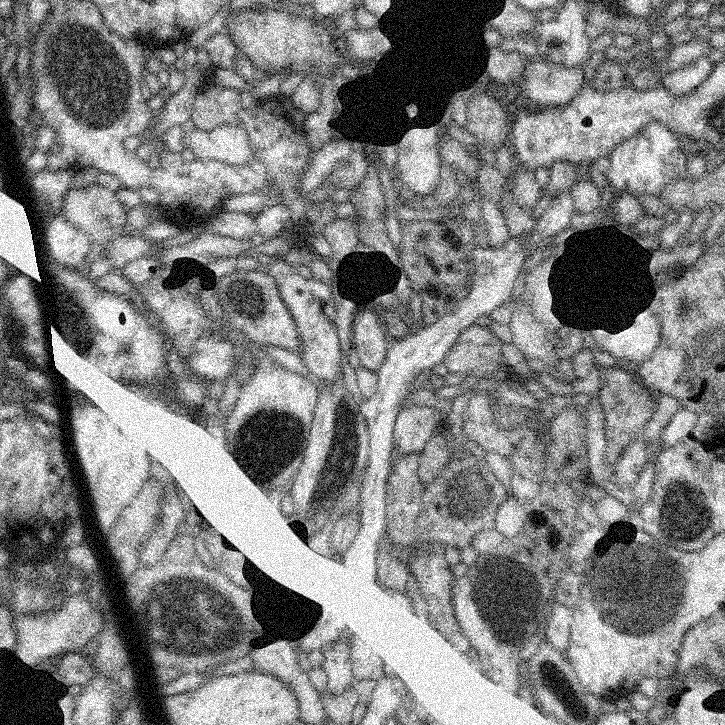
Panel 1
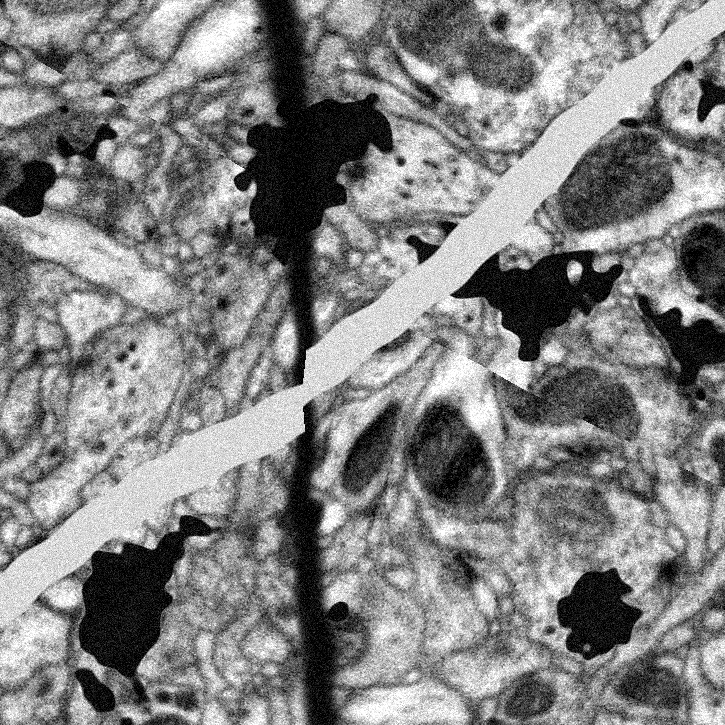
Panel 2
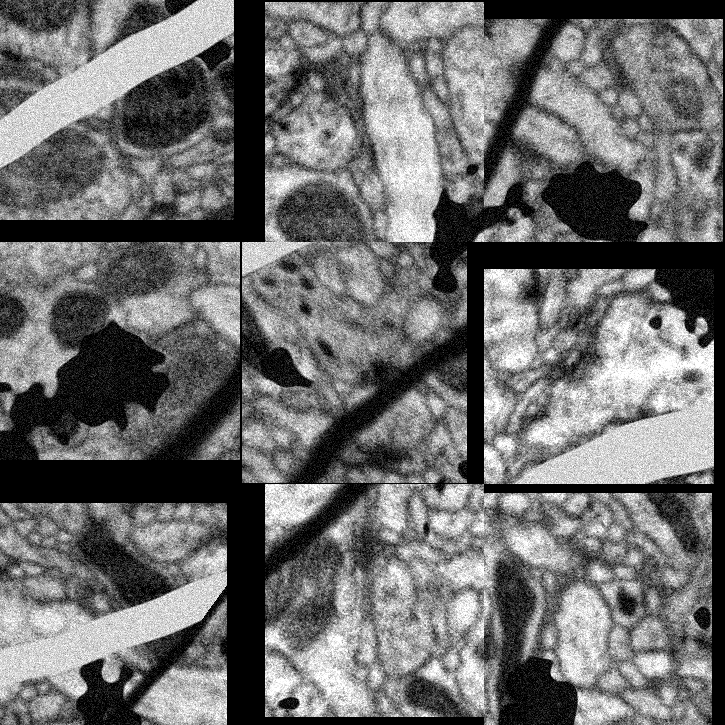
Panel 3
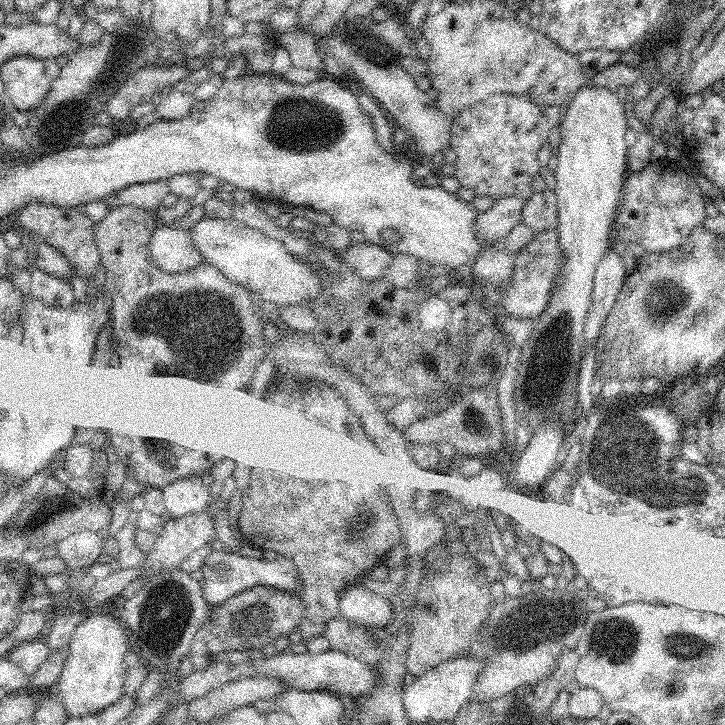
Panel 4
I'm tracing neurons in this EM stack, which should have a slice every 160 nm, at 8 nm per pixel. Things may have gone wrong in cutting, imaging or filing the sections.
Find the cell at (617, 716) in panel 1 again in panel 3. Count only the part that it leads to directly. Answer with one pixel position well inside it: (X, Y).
(657, 665)

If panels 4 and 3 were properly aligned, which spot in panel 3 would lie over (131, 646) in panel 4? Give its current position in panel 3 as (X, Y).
(542, 617)

